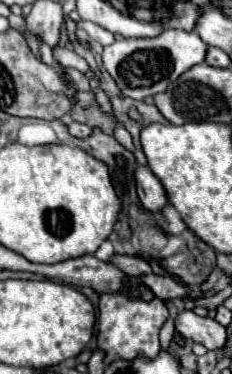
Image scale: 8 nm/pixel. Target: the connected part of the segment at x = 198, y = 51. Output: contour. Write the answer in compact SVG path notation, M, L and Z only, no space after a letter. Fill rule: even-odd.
M164 31L154 39L116 39L112 45L104 47L102 67L114 79L124 97L144 99L156 93L162 93L170 81L178 79L190 67L204 63L208 53L208 45L196 37L196 31Z

